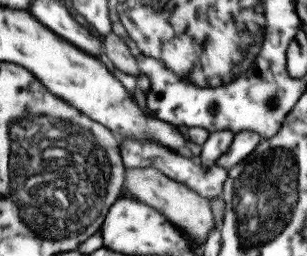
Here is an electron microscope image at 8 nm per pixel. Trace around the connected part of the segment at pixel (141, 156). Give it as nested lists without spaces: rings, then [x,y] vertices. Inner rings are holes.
[[[119,137],[119,141],[122,162],[126,168],[153,166],[155,169],[160,169],[173,181],[184,183],[189,189],[192,189],[205,199],[213,200],[214,197],[222,195],[223,186],[228,176],[228,168],[219,167],[218,165],[204,168],[196,159],[185,157],[173,149],[163,147],[153,141],[141,141],[140,139],[131,139],[130,137]]]

